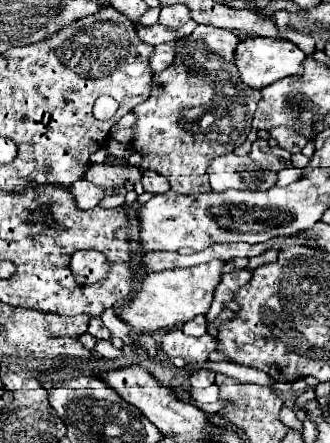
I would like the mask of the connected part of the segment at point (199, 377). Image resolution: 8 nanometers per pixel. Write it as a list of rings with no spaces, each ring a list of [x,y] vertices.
[[[198,370],[191,374],[191,386],[206,388],[215,383],[215,376],[216,374],[209,370]]]

